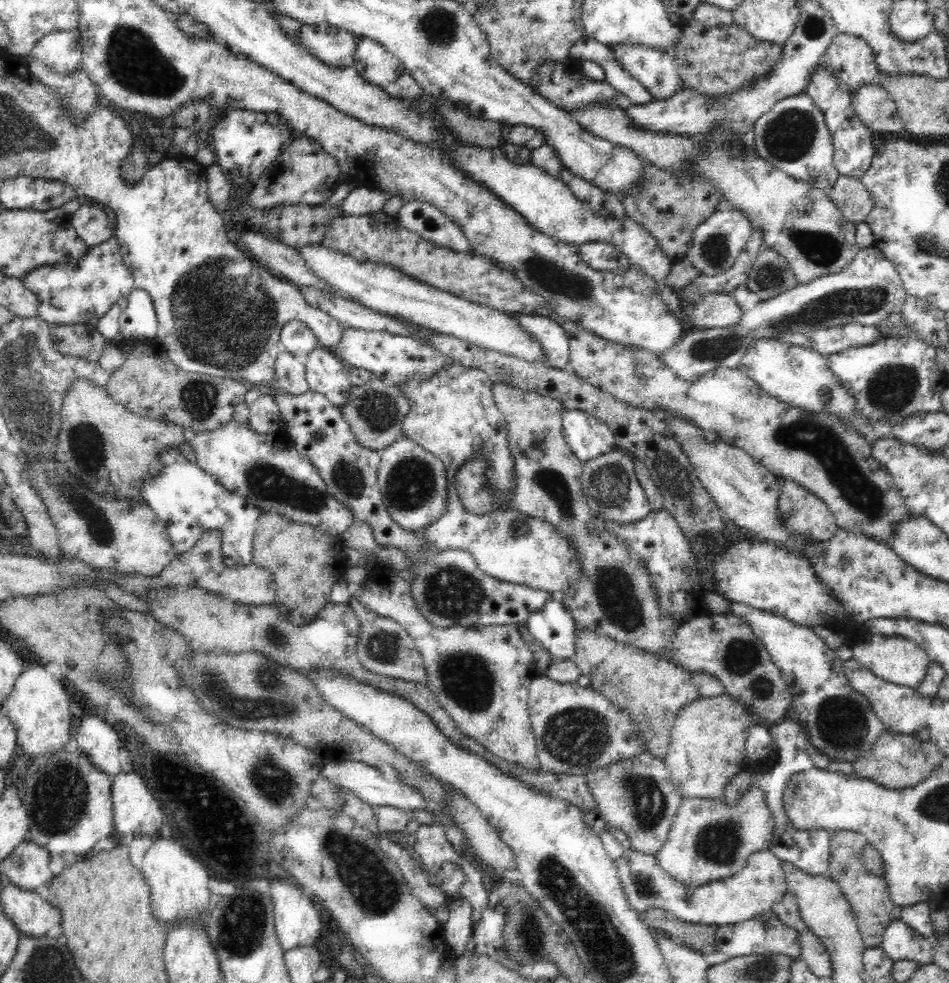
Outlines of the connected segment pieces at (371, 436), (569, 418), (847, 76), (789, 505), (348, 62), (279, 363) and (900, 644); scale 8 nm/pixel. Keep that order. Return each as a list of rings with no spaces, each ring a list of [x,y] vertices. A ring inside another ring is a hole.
[[[382,380],[368,381],[362,388],[351,388],[352,394],[348,404],[342,408],[342,417],[350,425],[358,445],[366,449],[382,452],[389,448],[396,440],[403,439],[404,421],[409,412],[409,400],[397,386]]]
[[[580,410],[563,414],[562,434],[572,453],[585,463],[615,449],[615,435],[604,422]]]
[[[837,34],[818,65],[832,72],[840,88],[849,92],[875,82],[878,76],[870,46],[848,34]]]
[[[781,479],[780,519],[792,534],[809,536],[816,541],[834,538],[838,530],[834,516],[814,493],[794,481]]]
[[[300,24],[292,35],[306,53],[334,68],[352,67],[355,61],[356,40],[347,30],[322,24]]]
[[[285,351],[276,359],[276,389],[280,392],[302,396],[310,391],[305,378],[304,362]]]
[[[870,635],[866,640],[851,648],[854,659],[864,668],[870,670],[878,678],[916,689],[930,665],[930,657],[912,639],[901,636],[886,637]]]

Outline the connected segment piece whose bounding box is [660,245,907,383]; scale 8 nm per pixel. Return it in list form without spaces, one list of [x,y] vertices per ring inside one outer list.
[[[873,245],[869,247],[862,247],[857,253],[856,256],[850,261],[850,264],[847,264],[845,269],[842,269],[840,272],[836,274],[829,274],[821,276],[820,278],[816,278],[814,280],[810,280],[809,283],[806,284],[797,284],[794,288],[787,290],[786,292],[781,292],[778,296],[774,298],[763,300],[754,305],[751,309],[742,312],[740,314],[740,318],[736,324],[732,324],[732,326],[726,326],[726,328],[708,328],[708,329],[687,329],[684,336],[670,349],[665,353],[661,354],[661,361],[668,367],[670,367],[675,373],[676,376],[680,377],[680,379],[686,380],[688,383],[691,383],[694,380],[697,380],[702,374],[705,372],[711,371],[716,367],[728,367],[731,369],[736,369],[740,364],[742,357],[745,356],[748,349],[757,341],[757,340],[772,340],[780,341],[781,336],[784,333],[792,333],[796,334],[797,332],[814,332],[814,329],[817,328],[834,328],[835,326],[842,326],[850,323],[858,323],[866,326],[880,326],[882,320],[888,316],[892,311],[901,308],[902,304],[904,304],[906,289],[904,289],[904,285],[902,284],[900,275],[896,270],[896,267],[890,260],[888,260],[877,248],[874,248]]]

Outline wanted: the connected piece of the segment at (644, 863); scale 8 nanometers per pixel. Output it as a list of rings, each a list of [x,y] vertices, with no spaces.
[[[632,848],[626,849],[624,856],[616,860],[615,864],[628,903],[636,912],[644,915],[645,910],[650,907],[661,908],[669,915],[674,912],[678,919],[692,924],[714,924],[717,928],[740,924],[755,918],[761,912],[771,910],[787,894],[781,861],[769,849],[752,854],[745,868],[737,874],[700,888],[689,888],[675,882],[658,865],[654,855],[646,855]]]

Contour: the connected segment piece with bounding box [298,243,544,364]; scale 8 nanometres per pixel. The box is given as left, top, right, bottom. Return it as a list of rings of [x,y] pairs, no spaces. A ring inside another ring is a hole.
[[[318,243],[298,248],[298,251],[316,276],[334,288],[359,298],[365,306],[377,313],[400,317],[424,329],[468,340],[480,348],[509,354],[520,360],[544,363],[540,343],[522,331],[518,321],[512,319],[508,313],[474,304],[422,281],[416,281],[390,265],[357,261],[346,253],[334,251]]]

